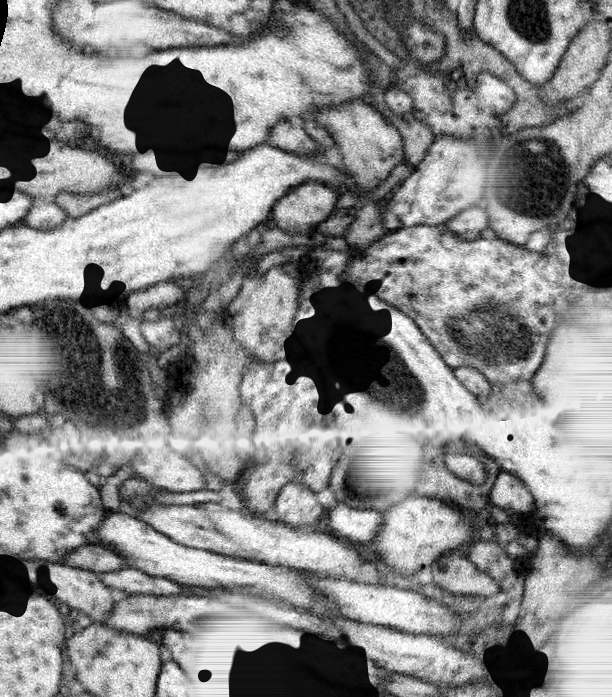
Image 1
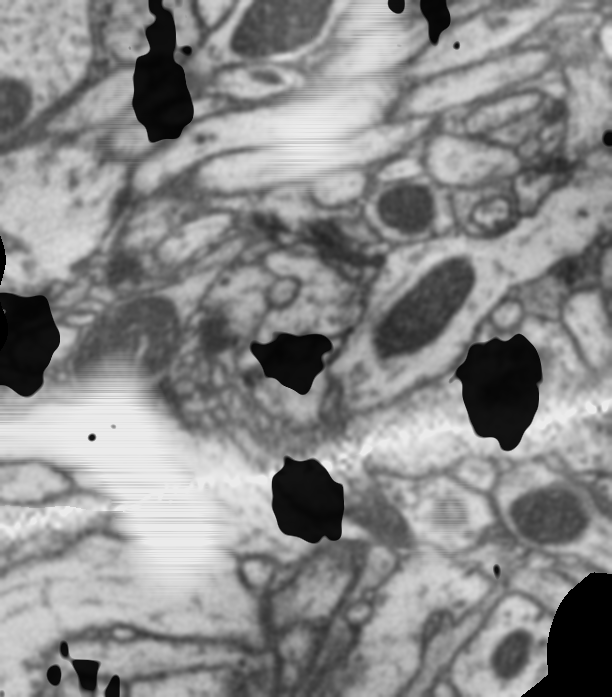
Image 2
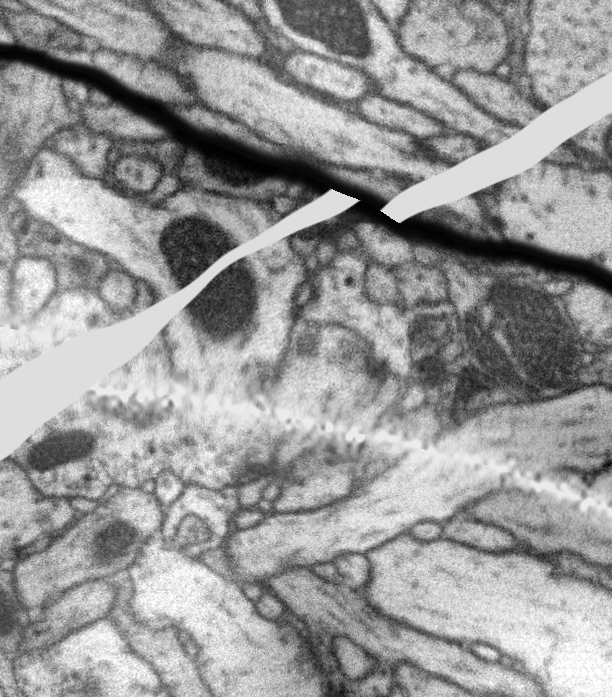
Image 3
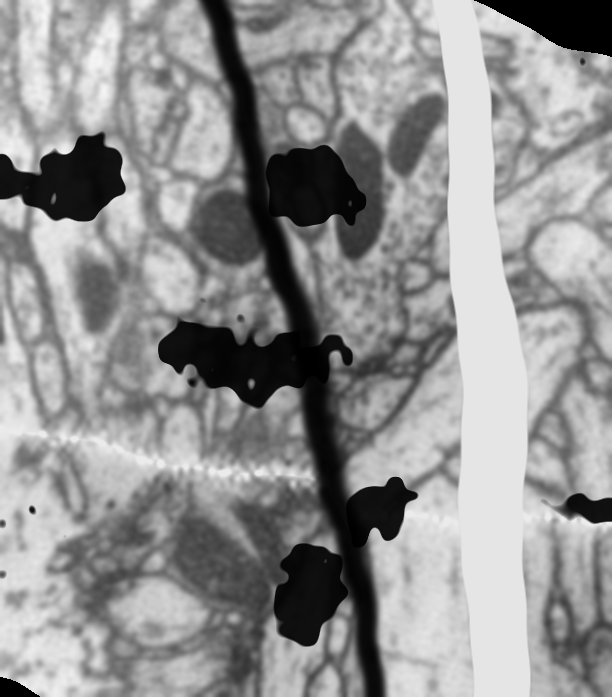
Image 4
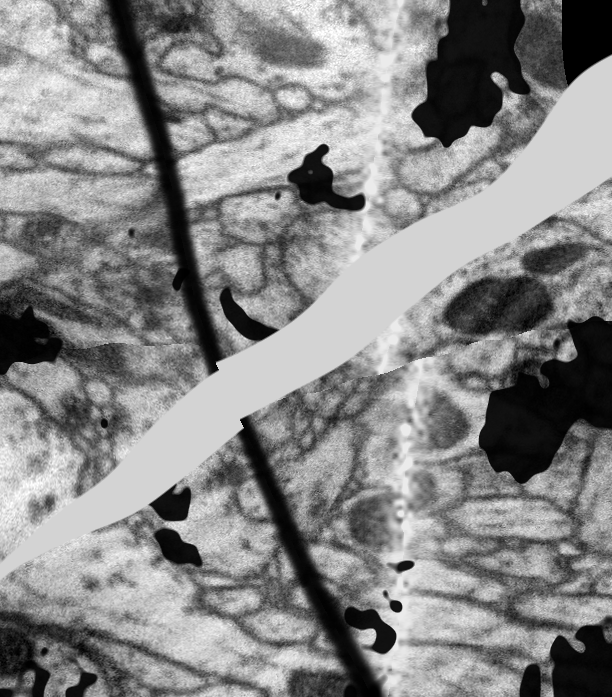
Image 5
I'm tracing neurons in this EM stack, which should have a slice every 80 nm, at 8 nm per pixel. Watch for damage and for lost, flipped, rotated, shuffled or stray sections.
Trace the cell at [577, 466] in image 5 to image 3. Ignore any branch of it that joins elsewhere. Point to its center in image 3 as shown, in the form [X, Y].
[91, 152]

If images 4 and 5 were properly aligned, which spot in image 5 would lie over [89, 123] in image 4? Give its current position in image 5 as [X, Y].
[484, 605]

